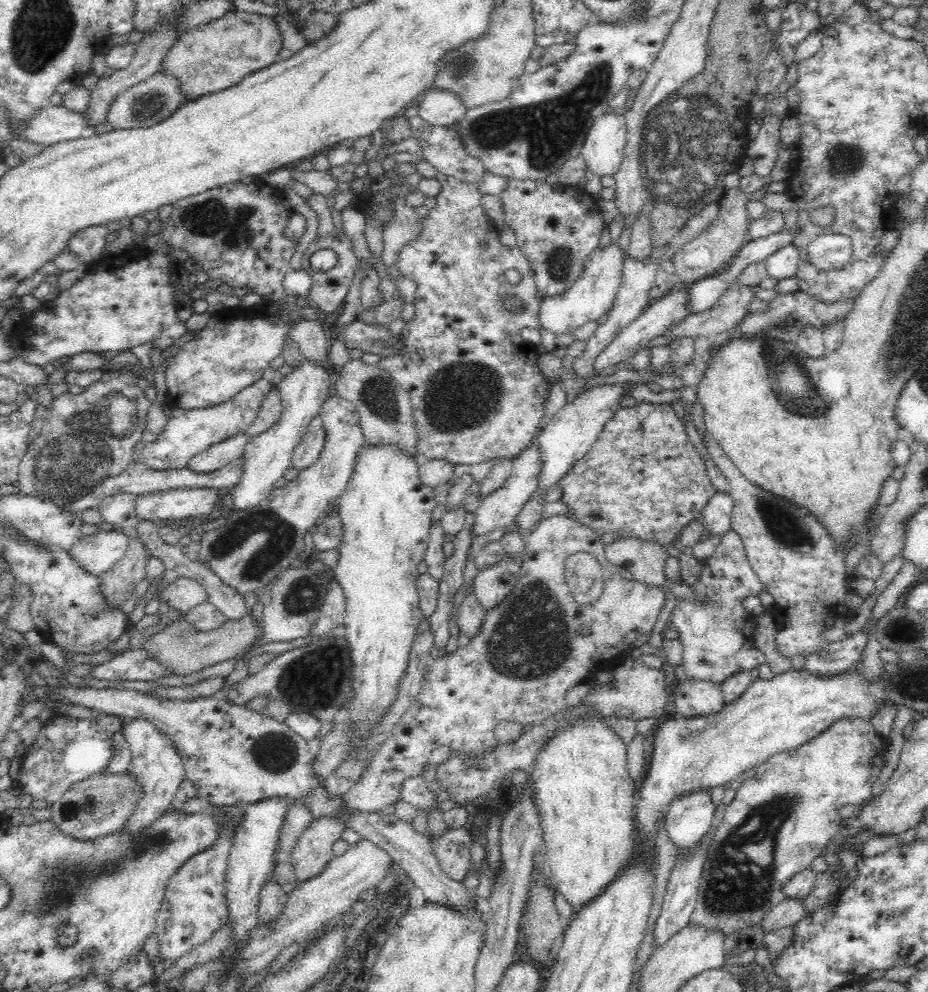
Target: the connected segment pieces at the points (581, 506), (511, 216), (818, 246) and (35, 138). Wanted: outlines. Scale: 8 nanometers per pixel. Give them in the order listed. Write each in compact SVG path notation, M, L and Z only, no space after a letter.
M639 401L638 404L633 406L616 409L603 426L599 437L590 447L588 454L576 462L572 466L572 470L568 470L568 474L558 482L558 486L563 490L561 500L566 502L571 510L573 510L573 517L588 528L594 529L595 533L600 535L600 539L604 541L604 544L618 537L640 537L640 539L658 542L661 546L666 546L669 543L677 544L681 528L692 519L703 514L703 508L706 506L712 494L716 492L703 460L699 457L699 454L696 454L689 440L686 424L689 424L688 419L680 420L672 410L671 404L667 403L655 405L648 404L646 401Z
M508 178L508 186L500 197L505 225L515 230L517 245L529 262L540 295L556 297L566 292L582 276L590 254L598 249L606 227L600 210L601 201L577 185L554 191L545 180L514 178Z
M828 233L818 235L807 248L809 260L821 272L838 271L851 259L850 236Z
M50 104L26 124L23 136L18 138L41 146L50 146L62 140L76 140L82 137L82 132L90 122L87 114L69 110L63 104L59 106Z

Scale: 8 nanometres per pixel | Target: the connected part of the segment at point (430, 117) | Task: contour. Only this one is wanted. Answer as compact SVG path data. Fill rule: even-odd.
M432 88L423 95L422 103L418 106L418 116L427 124L452 126L466 114L466 104L452 90Z

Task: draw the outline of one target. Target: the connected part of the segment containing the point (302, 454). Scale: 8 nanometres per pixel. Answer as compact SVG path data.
M316 415L308 424L308 430L300 444L294 449L291 468L302 470L312 466L320 458L325 444L325 434L326 429L323 427L322 419Z

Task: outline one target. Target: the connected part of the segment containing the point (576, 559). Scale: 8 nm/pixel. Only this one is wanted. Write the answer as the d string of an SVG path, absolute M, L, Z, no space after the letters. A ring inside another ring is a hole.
M577 552L566 560L564 579L576 604L596 603L604 593L603 568L589 552Z

